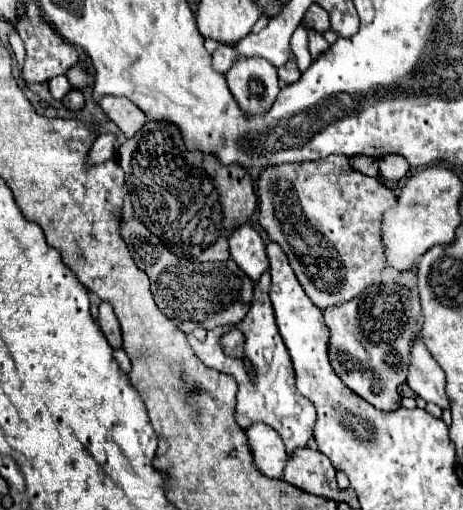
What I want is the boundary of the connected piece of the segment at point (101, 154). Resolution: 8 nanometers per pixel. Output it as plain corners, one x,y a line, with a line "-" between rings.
101,134
91,152
89,152
89,162
91,164
97,164
101,160
107,160
107,158
113,158
115,156
115,142
117,142
117,136
115,134

